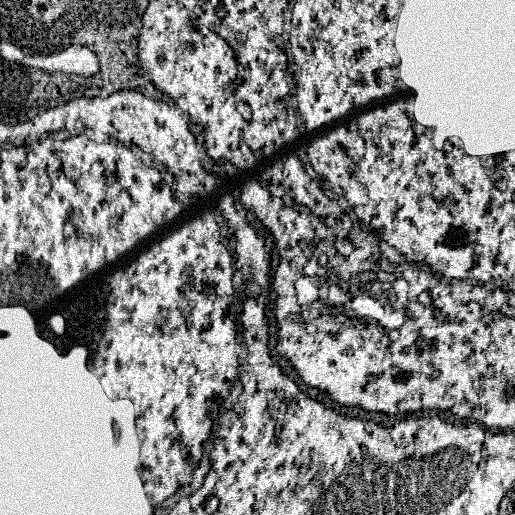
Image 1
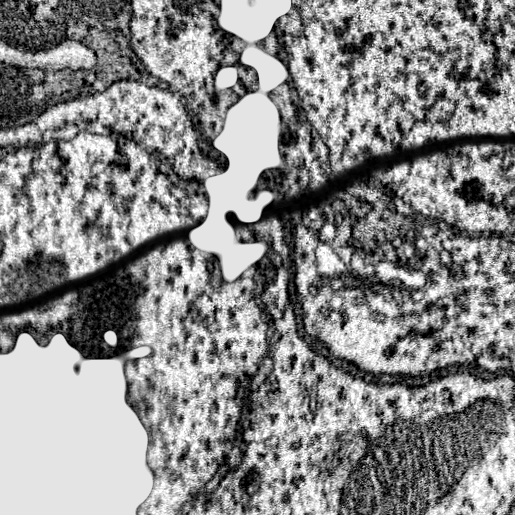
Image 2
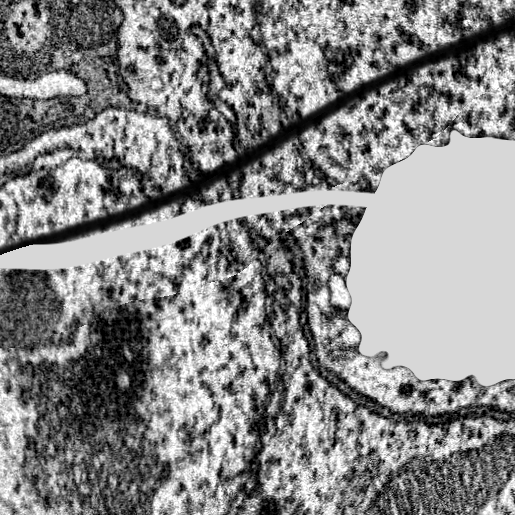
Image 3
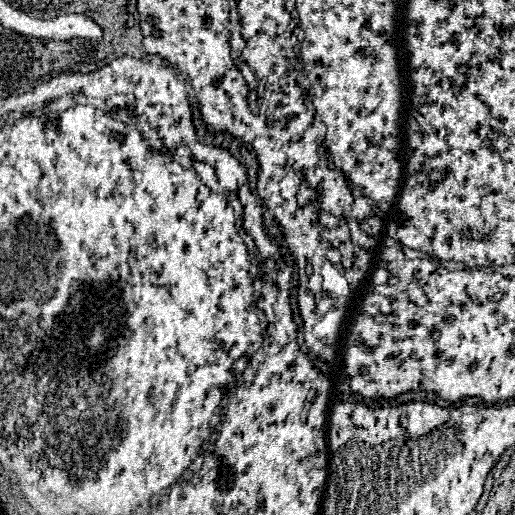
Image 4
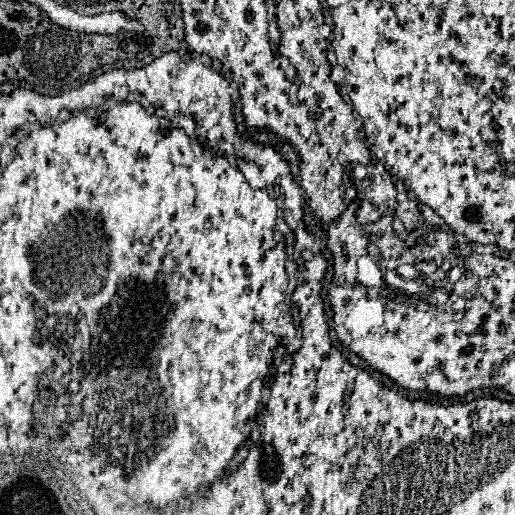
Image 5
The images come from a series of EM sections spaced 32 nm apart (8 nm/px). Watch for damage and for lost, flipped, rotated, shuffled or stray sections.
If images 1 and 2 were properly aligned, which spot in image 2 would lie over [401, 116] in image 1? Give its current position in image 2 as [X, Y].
[419, 111]

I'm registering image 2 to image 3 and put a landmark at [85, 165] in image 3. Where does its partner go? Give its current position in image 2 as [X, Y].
[94, 141]

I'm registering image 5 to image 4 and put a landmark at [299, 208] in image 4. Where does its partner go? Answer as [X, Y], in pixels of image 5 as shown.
[344, 200]

